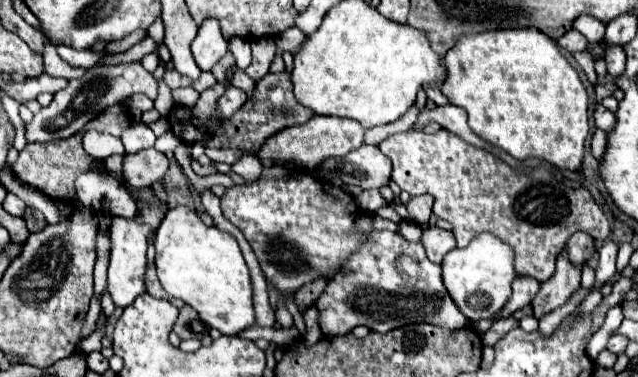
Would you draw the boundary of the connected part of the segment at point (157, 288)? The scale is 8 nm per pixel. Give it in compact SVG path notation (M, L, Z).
M149 265L147 267L147 277L145 277L145 285L147 285L147 293L151 295L151 297L157 297L157 299L167 299L167 301L171 301L173 305L179 305L179 309L185 305L183 301L181 303L177 303L177 301L173 301L165 291L163 291L163 287L161 287L161 283L159 283L159 279L157 279L157 275L155 275L155 265Z

